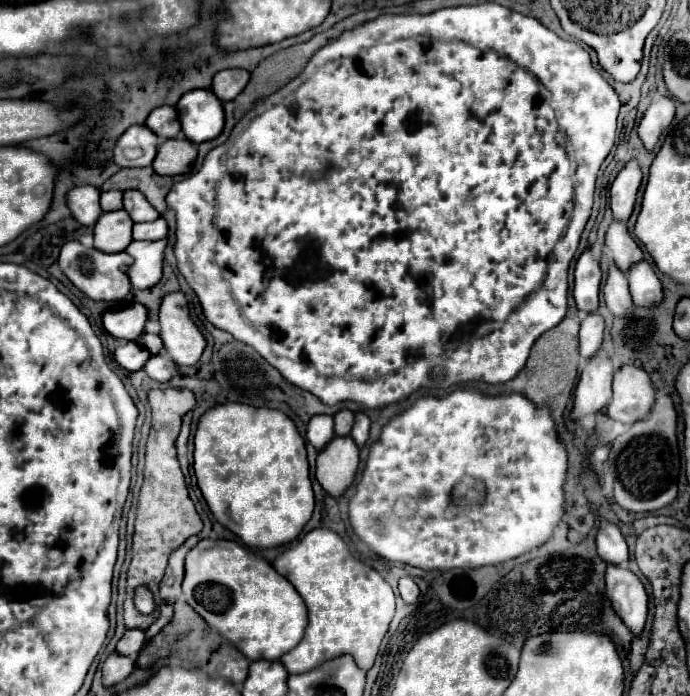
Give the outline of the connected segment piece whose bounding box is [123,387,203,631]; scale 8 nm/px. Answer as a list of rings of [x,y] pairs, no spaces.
[[[169,387],[169,389],[151,389],[147,393],[151,405],[151,431],[147,439],[145,451],[145,481],[141,485],[139,505],[137,505],[137,519],[135,519],[135,533],[133,533],[133,551],[131,551],[131,565],[127,571],[127,597],[123,603],[125,611],[125,625],[127,629],[149,629],[149,625],[157,619],[159,609],[153,615],[143,615],[133,605],[133,591],[137,585],[147,585],[155,601],[159,603],[159,583],[163,579],[167,559],[171,551],[175,551],[187,537],[197,535],[203,529],[203,521],[195,511],[193,501],[189,499],[185,477],[179,469],[175,439],[181,429],[181,417],[195,407],[193,391],[185,387]]]

